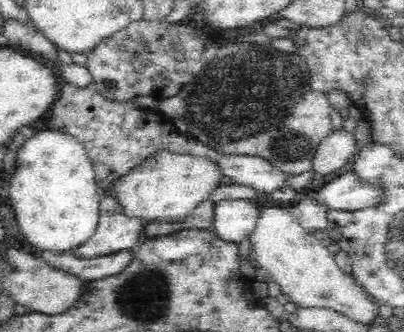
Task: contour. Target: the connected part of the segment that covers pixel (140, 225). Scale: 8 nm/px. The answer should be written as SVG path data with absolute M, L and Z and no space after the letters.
M115 182L106 189L100 189L101 215L96 232L82 245L72 252L80 258L108 256L118 251L130 251L139 242L140 235L145 232L147 221L141 216L128 216L122 201L118 199Z

